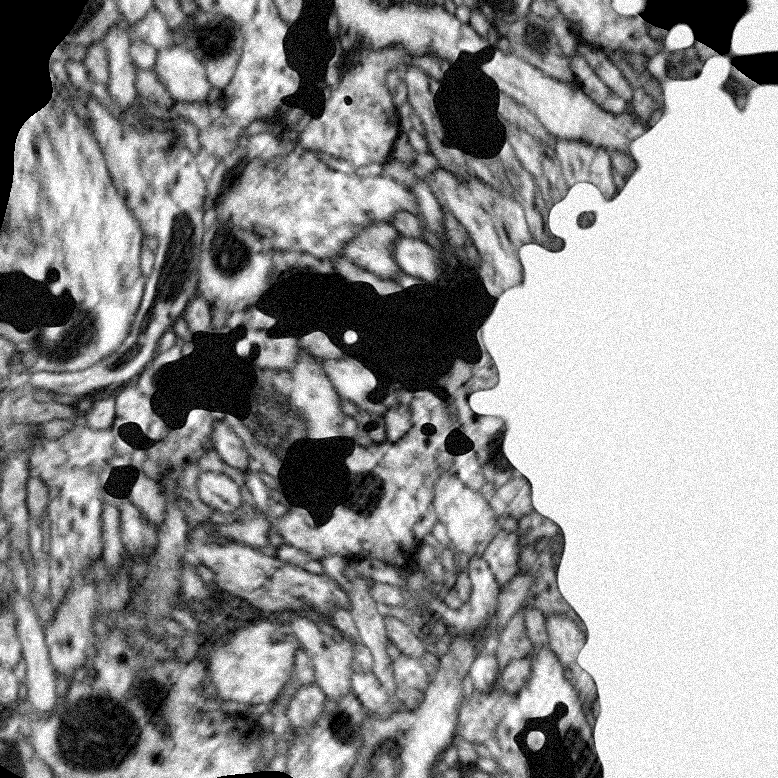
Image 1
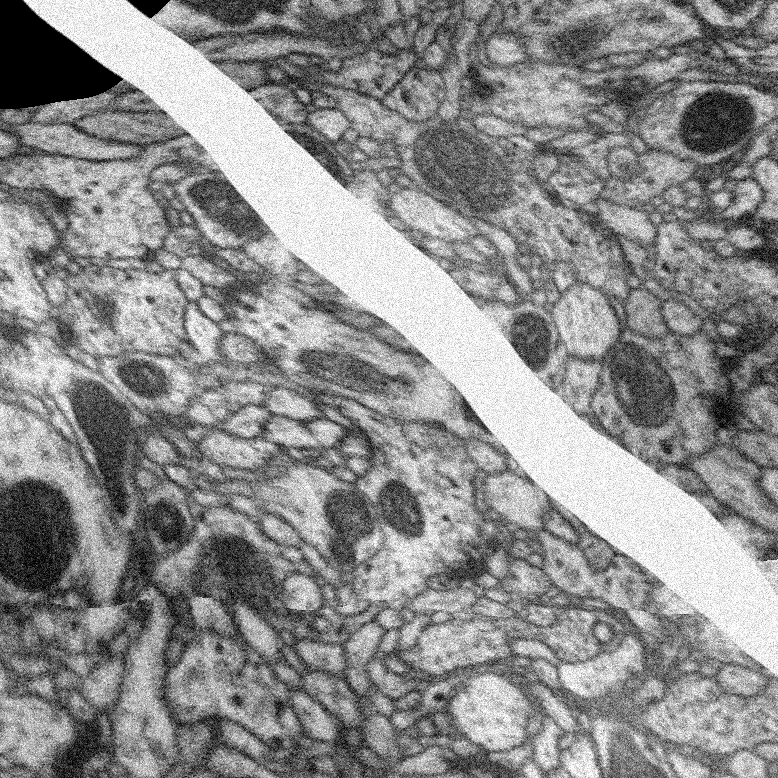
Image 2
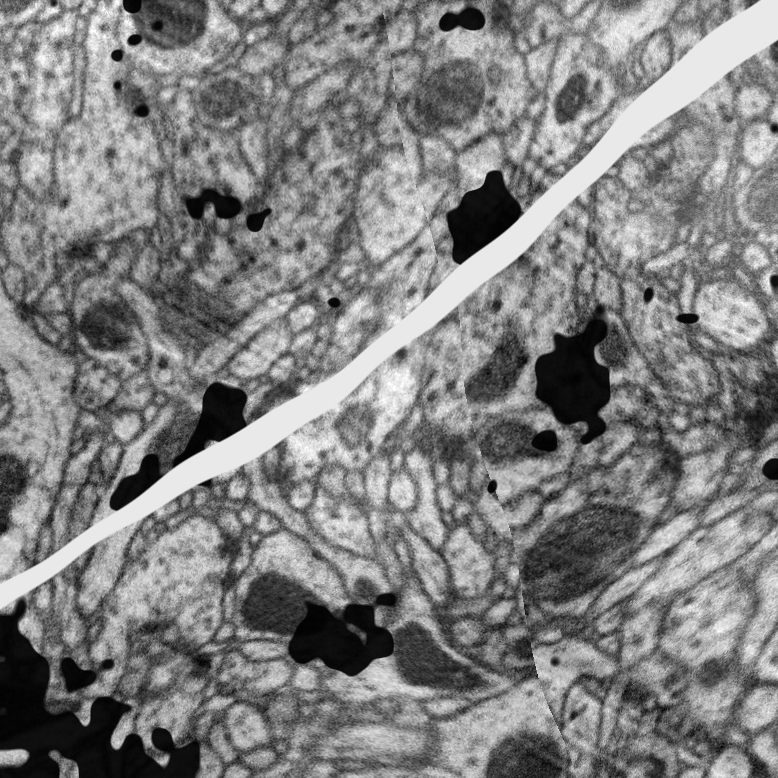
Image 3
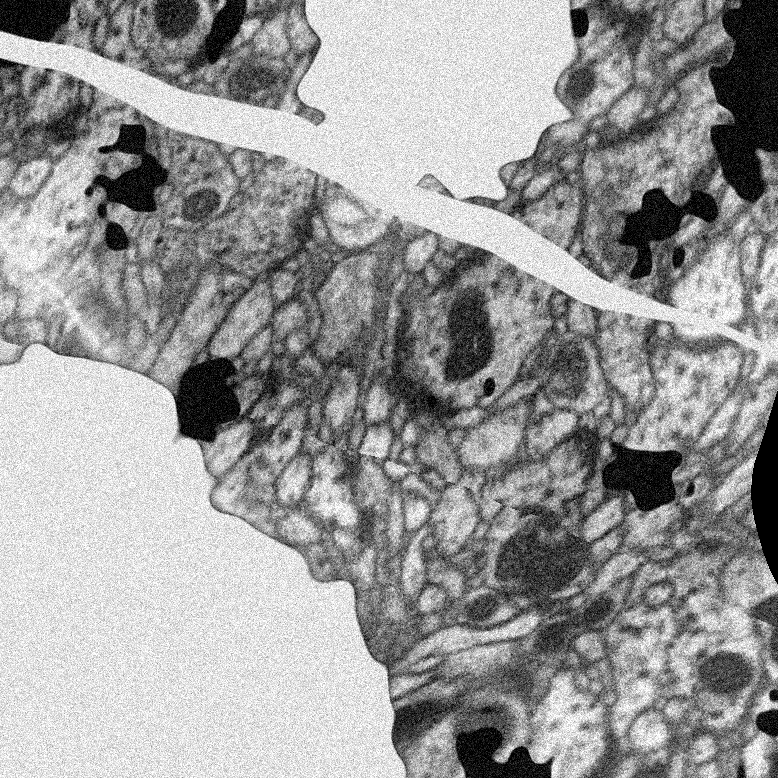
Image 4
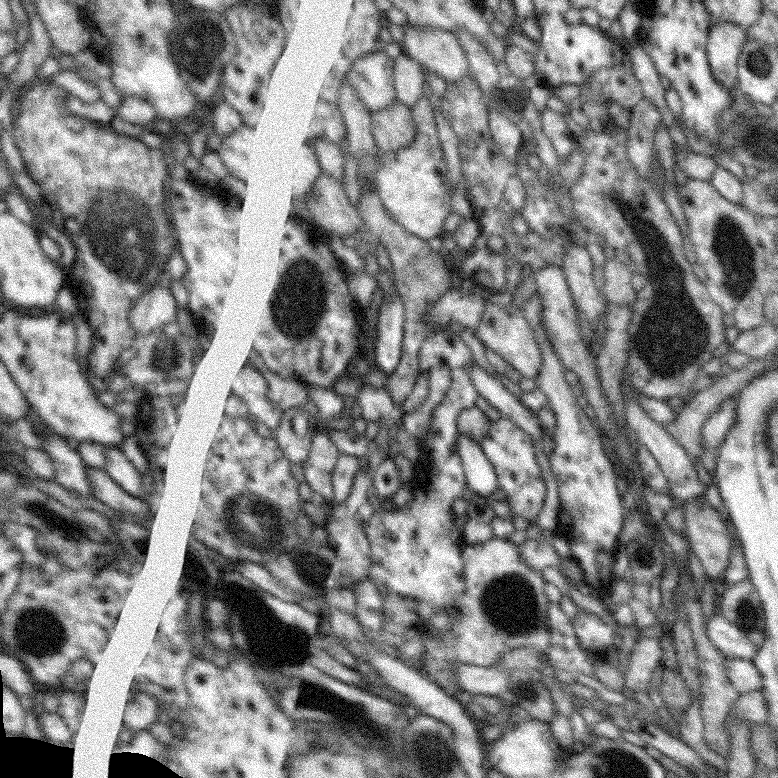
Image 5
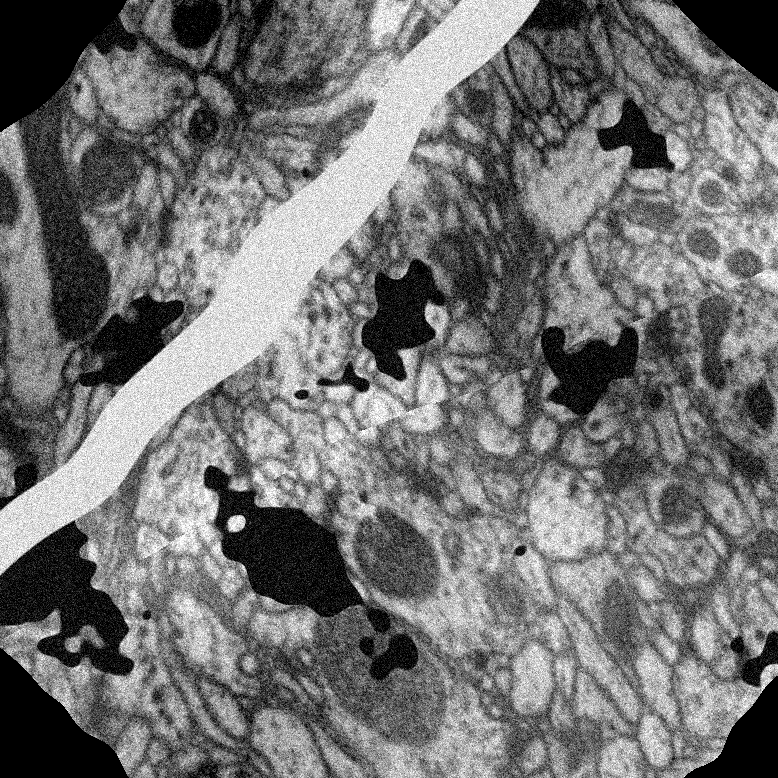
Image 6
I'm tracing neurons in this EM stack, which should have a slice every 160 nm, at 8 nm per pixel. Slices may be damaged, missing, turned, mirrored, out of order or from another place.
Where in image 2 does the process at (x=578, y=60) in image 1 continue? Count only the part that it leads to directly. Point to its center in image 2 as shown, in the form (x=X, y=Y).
(x=403, y=36)

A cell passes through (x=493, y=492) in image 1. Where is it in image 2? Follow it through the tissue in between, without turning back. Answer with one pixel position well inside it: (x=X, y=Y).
(x=578, y=385)

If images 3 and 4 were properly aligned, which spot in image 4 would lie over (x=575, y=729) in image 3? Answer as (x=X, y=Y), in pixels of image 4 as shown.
(x=559, y=722)

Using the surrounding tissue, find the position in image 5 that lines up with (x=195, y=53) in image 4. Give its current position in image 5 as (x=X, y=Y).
(x=580, y=111)

